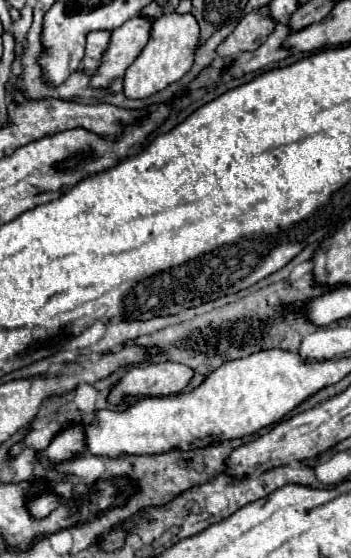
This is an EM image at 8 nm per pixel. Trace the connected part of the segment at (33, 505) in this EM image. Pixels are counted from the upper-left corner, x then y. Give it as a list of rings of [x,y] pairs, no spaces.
[[[45,491],[43,495],[31,499],[27,503],[27,507],[29,507],[29,511],[31,511],[33,517],[41,519],[41,517],[47,517],[57,507],[57,499],[55,499],[55,495],[51,491]]]

